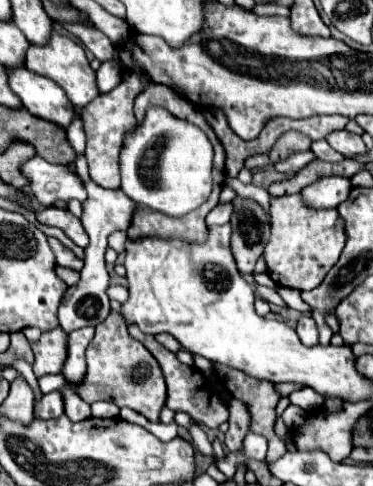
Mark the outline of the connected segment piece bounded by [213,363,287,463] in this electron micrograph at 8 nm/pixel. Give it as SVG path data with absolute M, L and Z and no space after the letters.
M213 363L213 373L217 375L219 381L223 381L227 393L229 393L231 397L239 399L239 401L247 407L247 411L249 411L249 415L251 415L249 431L259 433L259 435L263 435L263 437L269 441L269 451L267 451L267 459L265 459L265 461L269 463L269 461L277 461L279 457L283 457L283 455L287 453L287 445L285 445L285 441L281 441L281 439L277 437L277 433L275 433L275 421L277 421L277 417L275 417L275 405L277 405L277 401L281 399L281 395L273 389L273 383L253 379L253 377L241 373L239 369L229 369L227 365L217 365L217 363Z

